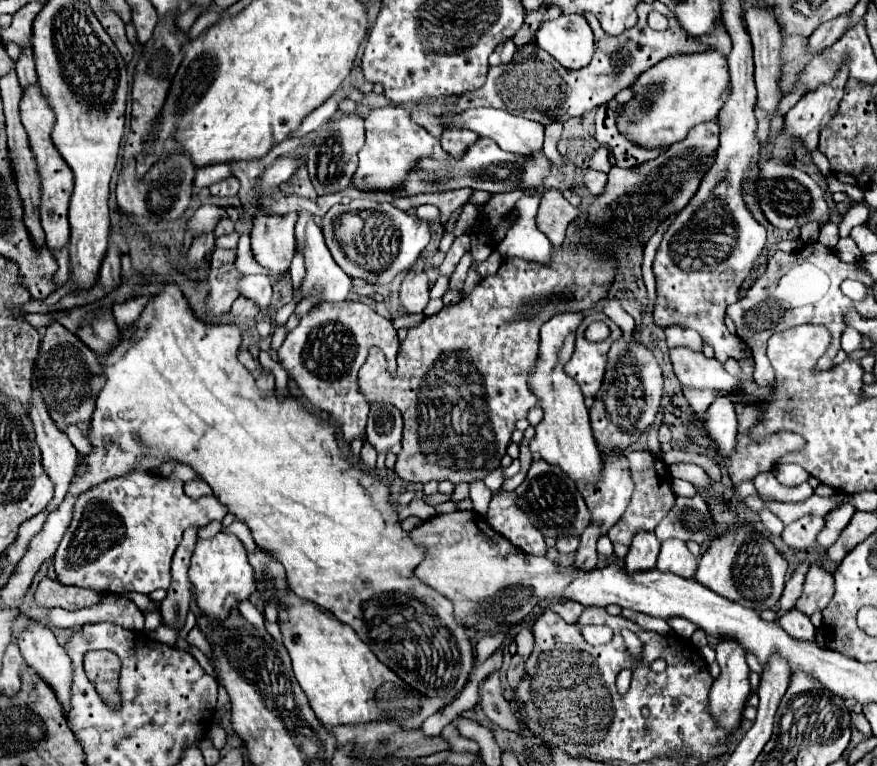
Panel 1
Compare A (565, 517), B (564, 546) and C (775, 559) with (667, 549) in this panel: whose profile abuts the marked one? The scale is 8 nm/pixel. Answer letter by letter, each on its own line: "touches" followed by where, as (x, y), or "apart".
A: apart
B: apart
C: touches (696, 569)

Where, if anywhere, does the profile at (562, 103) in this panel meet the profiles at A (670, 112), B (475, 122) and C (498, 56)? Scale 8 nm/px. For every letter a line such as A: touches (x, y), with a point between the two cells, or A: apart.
A: touches (674, 55)
B: touches (500, 108)
C: touches (506, 63)

